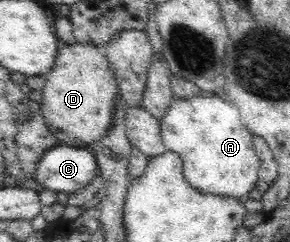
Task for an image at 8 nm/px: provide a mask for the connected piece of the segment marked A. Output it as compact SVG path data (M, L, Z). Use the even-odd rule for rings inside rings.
M216 92L204 95L194 95L188 99L176 96L161 119L161 139L167 150L178 154L183 162L183 177L192 187L199 191L214 195L230 195L240 203L245 203L250 192L256 189L259 161L253 145L254 136L244 126L238 107L219 97Z

